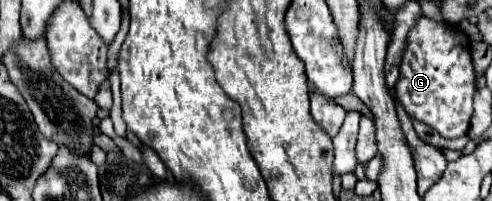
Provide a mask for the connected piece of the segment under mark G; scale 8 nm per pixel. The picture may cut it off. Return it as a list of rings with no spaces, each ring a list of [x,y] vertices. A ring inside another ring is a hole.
[[[422,16],[408,34],[408,46],[402,56],[400,80],[396,84],[396,96],[404,104],[406,112],[432,126],[444,138],[460,138],[468,134],[474,114],[472,98],[476,92],[476,74],[472,74],[470,42],[452,26],[438,24]]]

